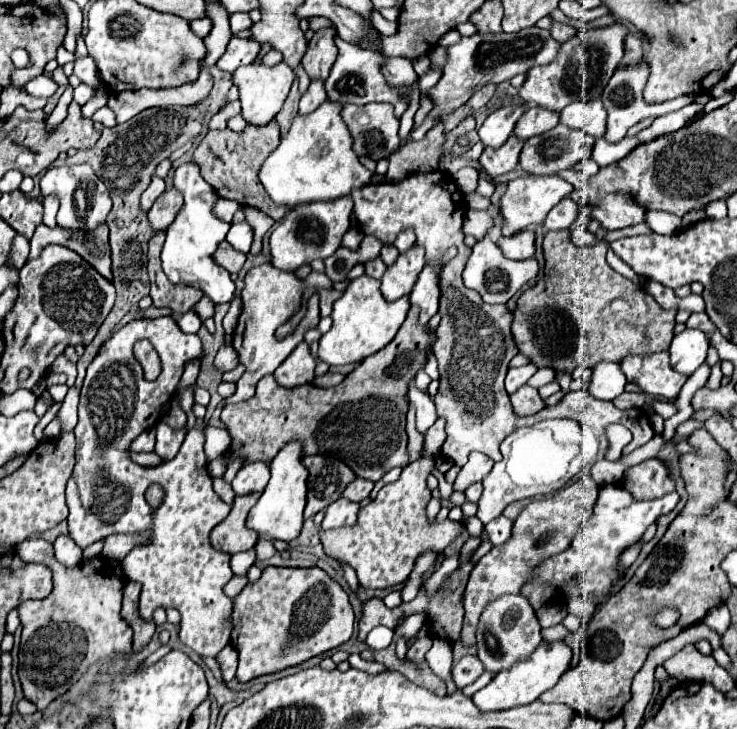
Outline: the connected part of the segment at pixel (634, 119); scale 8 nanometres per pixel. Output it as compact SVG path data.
M640 62L636 68L618 68L614 72L614 76L610 78L608 86L602 92L602 100L604 100L604 108L608 112L608 124L606 124L606 132L604 132L604 140L608 142L620 142L626 132L638 124L644 118L658 118L662 114L668 114L672 110L682 108L682 102L664 102L664 104L646 104L642 98L642 90L646 86L646 78L648 78L648 68L644 62Z

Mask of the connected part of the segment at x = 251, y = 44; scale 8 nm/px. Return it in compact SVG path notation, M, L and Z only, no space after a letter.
M232 38L224 56L218 60L218 68L224 72L234 72L240 66L248 66L256 60L260 52L260 44L254 40L240 40L240 38Z

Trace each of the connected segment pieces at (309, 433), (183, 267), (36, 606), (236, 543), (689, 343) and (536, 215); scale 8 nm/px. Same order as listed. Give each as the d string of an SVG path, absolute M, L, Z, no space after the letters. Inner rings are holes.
M412 306L408 312L408 320L398 330L398 336L382 348L382 352L376 352L374 356L368 356L362 360L338 386L332 388L318 388L314 384L304 384L296 388L282 388L274 376L264 376L258 382L254 398L240 404L226 404L222 410L220 420L226 424L232 446L226 454L226 460L234 460L236 456L246 458L248 462L270 462L276 452L290 440L300 440L304 446L304 454L324 454L334 456L348 464L348 468L364 480L378 482L388 470L394 466L404 468L408 464L408 452L406 452L406 412L408 412L408 386L416 378L416 372L420 372L428 360L428 352L436 340L436 334L428 330L428 326L418 324L418 306Z
M192 162L182 164L180 168L174 170L174 186L184 194L184 206L180 208L176 220L166 230L166 242L160 256L162 270L176 284L200 288L214 304L232 302L236 286L230 280L230 274L222 266L216 266L212 260L212 254L216 252L218 244L226 238L226 232L230 230L230 224L218 220L212 212L218 196L214 188L210 188L210 184L206 184L204 178L200 176L200 168Z
M44 538L24 540L16 546L16 552L24 562L50 566L54 574L54 590L44 600L28 600L18 606L22 624L18 676L24 698L34 702L38 710L44 710L54 698L76 684L90 664L114 652L132 650L132 628L120 616L126 576L118 560L102 554L68 568L56 560L52 544Z
M244 494L244 496L236 496L230 514L226 516L226 520L222 520L222 524L218 524L212 530L212 546L220 552L226 554L236 554L236 552L244 552L254 548L254 544L258 542L258 534L250 528L246 528L246 514L250 512L250 508L258 502L260 494Z
M686 328L682 334L676 334L670 346L670 364L676 372L690 376L706 360L708 340L702 330Z
M552 174L552 176L528 176L528 178L510 180L506 192L502 194L502 198L498 202L498 214L502 216L502 236L514 236L514 234L522 232L528 226L542 224L546 214L562 198L566 198L572 190L574 190L574 186L566 180L562 180L556 174Z

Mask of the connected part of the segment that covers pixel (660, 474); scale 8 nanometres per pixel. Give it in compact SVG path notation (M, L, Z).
M650 458L632 468L622 476L622 488L626 488L634 500L660 498L674 490L674 480L670 478L670 466L664 460Z

